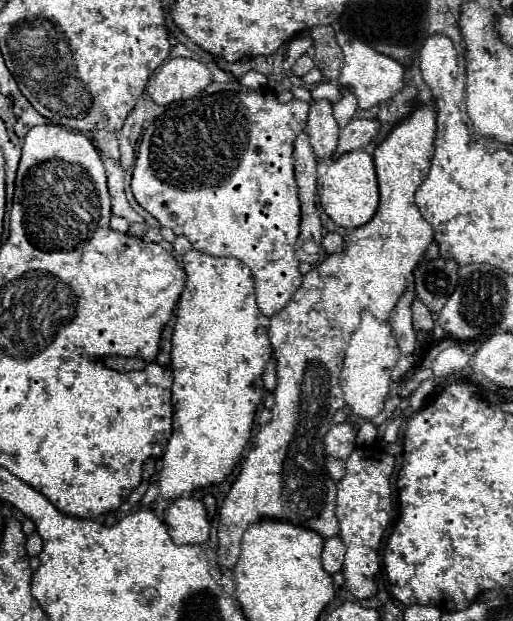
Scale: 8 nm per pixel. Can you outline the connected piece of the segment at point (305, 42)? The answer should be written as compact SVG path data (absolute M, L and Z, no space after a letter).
M304 32L300 36L296 36L290 44L288 44L288 60L298 60L300 56L304 56L312 46L312 34Z

